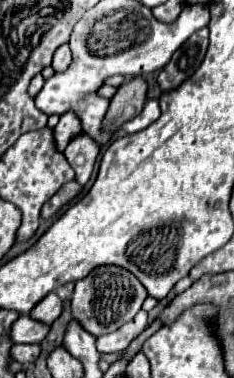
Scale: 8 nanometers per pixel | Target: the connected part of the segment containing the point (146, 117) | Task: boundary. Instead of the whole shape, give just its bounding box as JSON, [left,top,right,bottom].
[120,99,160,134]

